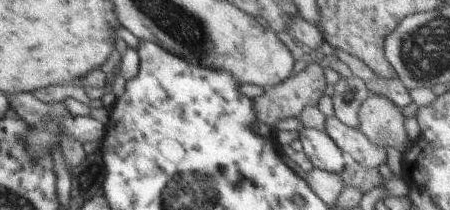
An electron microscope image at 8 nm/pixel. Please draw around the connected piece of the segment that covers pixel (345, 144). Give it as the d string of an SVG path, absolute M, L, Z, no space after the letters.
M335 115L326 117L325 125L326 132L339 149L349 153L359 165L378 168L379 165L387 162L387 150L372 144L359 129L347 127Z

